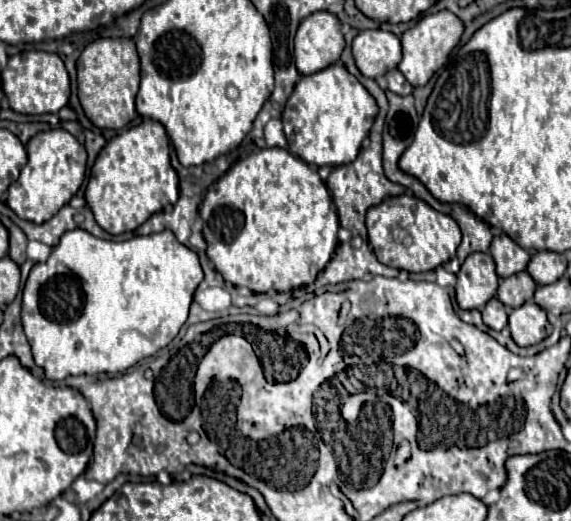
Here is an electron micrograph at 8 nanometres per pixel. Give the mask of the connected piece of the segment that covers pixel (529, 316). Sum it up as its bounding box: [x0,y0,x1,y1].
[509,300,553,346]

